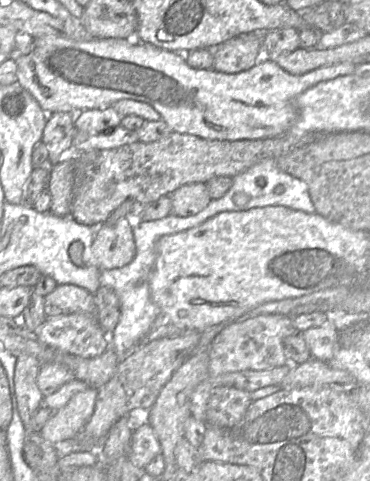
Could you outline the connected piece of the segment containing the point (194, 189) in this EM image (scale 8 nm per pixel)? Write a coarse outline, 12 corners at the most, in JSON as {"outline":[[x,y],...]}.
{"outline":[[205,183],[172,192],[171,213],[195,215],[212,200]]}

